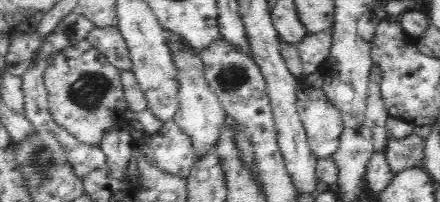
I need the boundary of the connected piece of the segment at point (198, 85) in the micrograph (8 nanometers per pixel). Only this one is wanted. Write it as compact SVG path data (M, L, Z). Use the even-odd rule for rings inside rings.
M166 31L167 46L172 53L172 61L176 67L178 79L178 110L173 118L175 123L186 133L192 141L195 155L202 156L217 142L221 133L221 126L227 112L221 105L218 95L205 79L205 66L198 51L192 49L188 42L178 37L178 34Z

